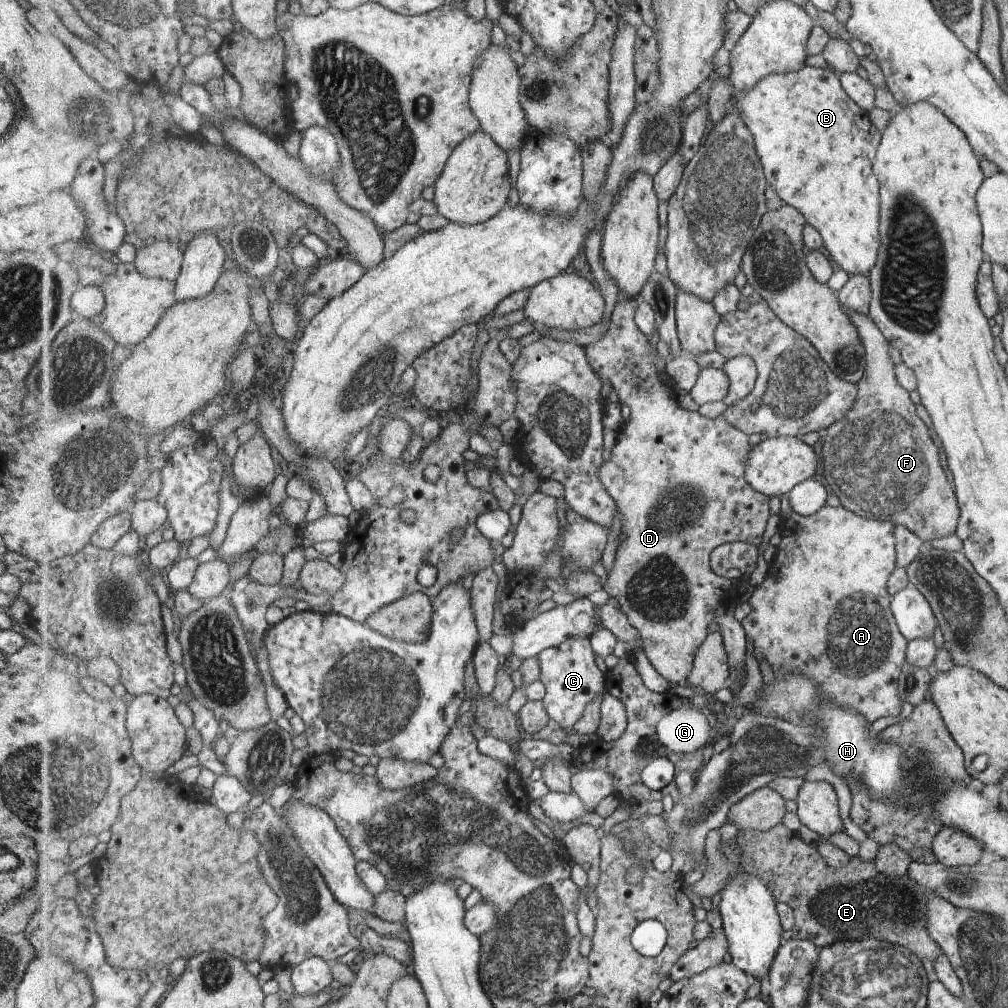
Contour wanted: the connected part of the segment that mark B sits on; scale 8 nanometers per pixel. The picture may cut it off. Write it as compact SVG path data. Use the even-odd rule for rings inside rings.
M804 66L801 70L788 73L773 73L768 77L761 79L751 90L738 98L738 112L743 122L749 127L754 136L756 149L761 155L762 169L765 171L766 179L769 186L786 202L787 205L794 206L800 210L807 219L807 224L812 224L823 237L825 252L831 258L836 268L841 268L849 276L852 275L869 275L870 270L875 266L877 257L879 256L879 247L881 242L881 217L880 217L880 179L874 170L874 160L877 156L879 142L882 139L882 132L873 127L869 113L862 109L849 96L845 87L840 81L840 75L829 69ZM871 130L875 130L875 136L867 136L871 134Z

